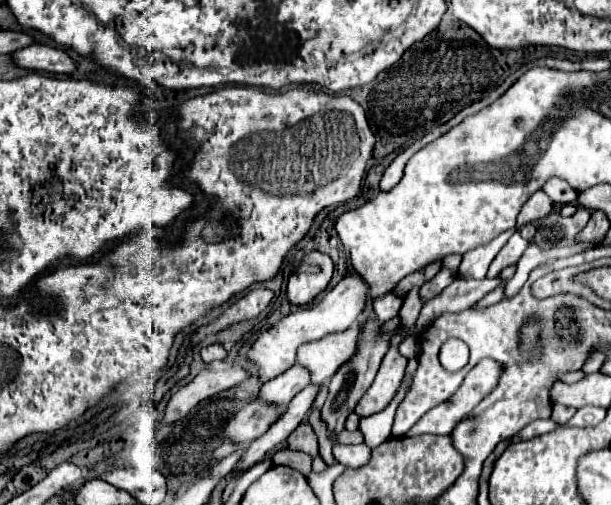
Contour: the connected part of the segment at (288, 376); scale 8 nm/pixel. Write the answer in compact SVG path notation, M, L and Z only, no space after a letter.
M294 364L290 370L282 372L282 376L266 382L262 386L258 398L278 404L278 406L286 406L308 384L310 384L310 376L306 374L306 370L302 370L302 366L298 366L298 364Z

